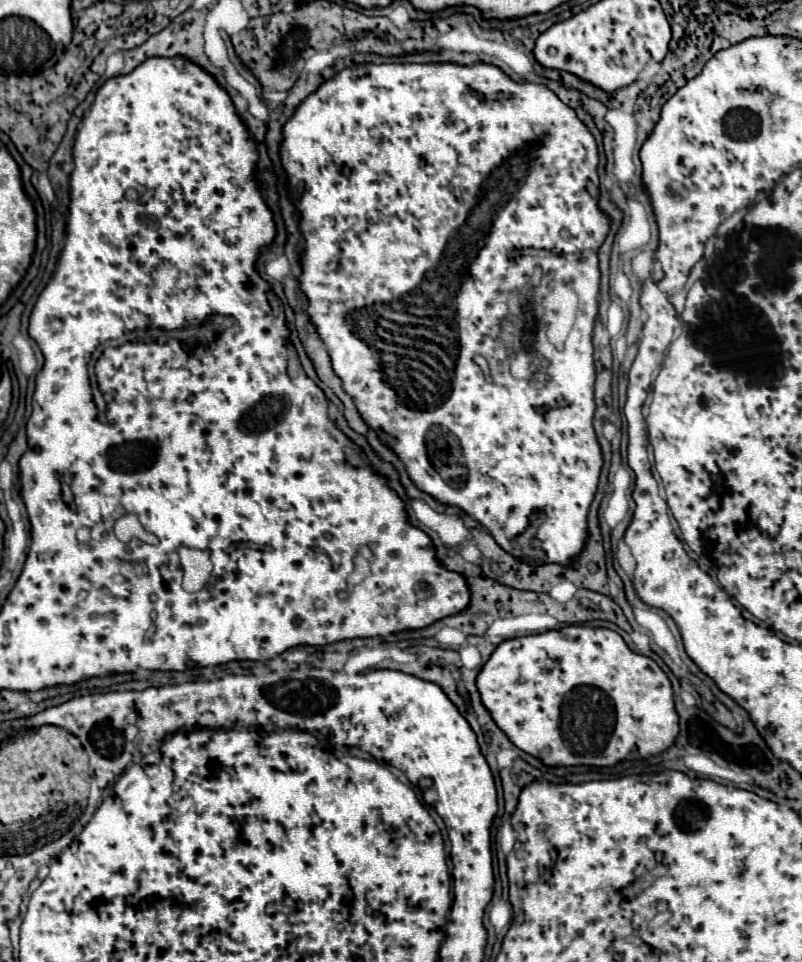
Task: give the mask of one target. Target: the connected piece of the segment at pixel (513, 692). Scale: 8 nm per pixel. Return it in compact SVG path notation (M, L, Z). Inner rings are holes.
M565 625L557 631L503 641L483 665L477 689L505 735L519 749L541 757L545 765L609 767L625 759L645 759L671 747L679 733L669 677L651 657L631 651L623 637L607 627Z

